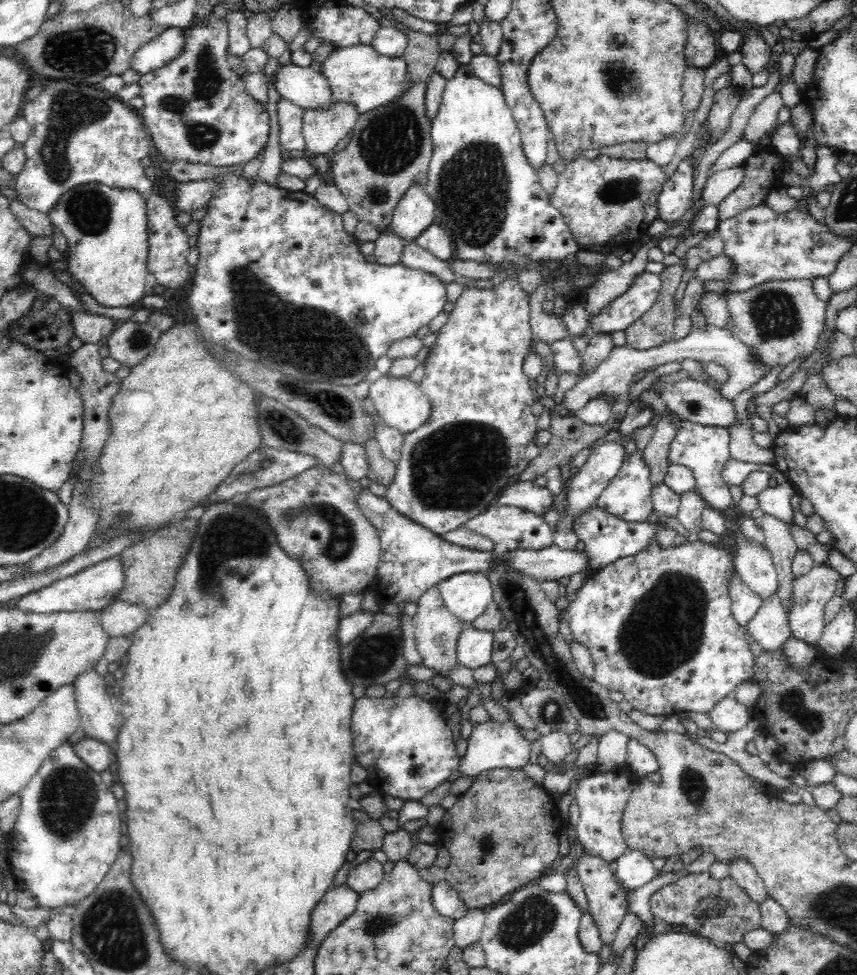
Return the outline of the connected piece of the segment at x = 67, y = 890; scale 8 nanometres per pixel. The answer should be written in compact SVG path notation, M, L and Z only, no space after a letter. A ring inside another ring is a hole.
M66 742L50 752L49 758L20 790L20 798L19 815L6 842L7 856L13 862L9 872L17 878L17 884L21 889L32 892L38 907L75 907L98 888L122 851L122 822L114 794L100 779L99 773L82 762L75 754L73 745Z

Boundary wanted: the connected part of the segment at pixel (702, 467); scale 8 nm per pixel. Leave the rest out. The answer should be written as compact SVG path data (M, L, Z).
M666 406L666 421L674 421L675 433L668 443L667 462L678 463L692 471L696 483L696 492L704 499L708 507L718 512L726 512L733 506L729 486L722 472L730 460L730 433L718 427L703 426L690 421L681 420L670 407Z

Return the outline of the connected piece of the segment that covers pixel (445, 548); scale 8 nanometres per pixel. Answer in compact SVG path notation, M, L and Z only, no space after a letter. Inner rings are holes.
M364 490L356 498L360 510L373 524L379 535L382 552L377 566L378 583L374 590L379 596L380 606L397 604L400 607L408 602L416 603L431 586L450 578L453 574L463 572L481 572L489 569L493 556L489 553L468 550L460 546L452 546L431 532L412 522L409 518L398 514L384 498L376 497L370 490Z

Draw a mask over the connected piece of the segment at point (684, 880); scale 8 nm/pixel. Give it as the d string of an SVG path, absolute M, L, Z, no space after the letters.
M708 872L686 873L674 884L661 886L652 894L649 907L656 918L662 918L670 925L683 926L689 932L697 932L720 946L742 944L748 930L758 930L761 927L760 906L752 902L747 892L732 877L712 881Z

